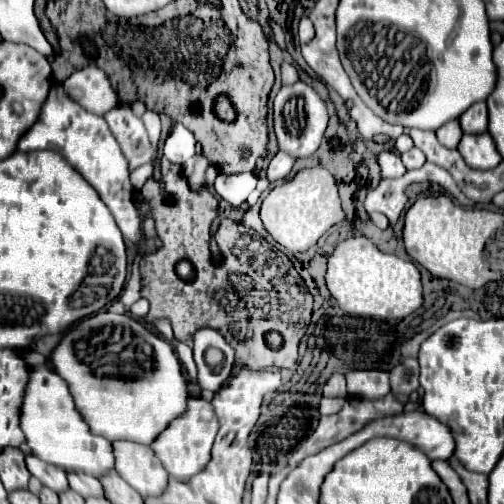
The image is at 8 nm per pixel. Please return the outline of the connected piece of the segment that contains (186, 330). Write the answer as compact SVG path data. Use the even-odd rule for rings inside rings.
M161 157L161 177L163 177L163 185L157 183L153 177L149 177L141 189L145 201L151 207L157 235L163 241L161 249L157 249L151 255L145 255L139 263L141 279L143 279L141 297L145 297L151 305L149 319L157 319L157 317L171 319L175 327L175 339L187 345L191 345L191 335L199 327L213 327L221 331L227 343L235 349L237 363L249 369L267 369L267 367L293 369L299 359L299 341L311 323L315 299L305 287L291 259L283 251L273 247L267 239L263 239L257 231L245 227L243 223L223 219L215 233L215 241L219 245L219 257L221 257L219 263L215 263L209 241L211 241L211 225L219 213L219 201L209 191L205 191L205 195L195 195L193 191L189 191L189 185L181 167L175 163L169 163L165 157ZM181 259L187 259L193 263L193 269L195 269L193 281L183 281L175 273L175 263ZM273 329L283 335L283 347L279 351L269 349L265 343L265 333Z

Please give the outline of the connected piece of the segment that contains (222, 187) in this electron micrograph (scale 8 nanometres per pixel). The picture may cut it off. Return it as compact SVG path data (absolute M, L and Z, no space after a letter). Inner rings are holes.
M243 172L230 175L219 173L213 187L221 199L231 203L233 207L238 207L249 197L251 191L255 191L257 181L259 179L255 173Z

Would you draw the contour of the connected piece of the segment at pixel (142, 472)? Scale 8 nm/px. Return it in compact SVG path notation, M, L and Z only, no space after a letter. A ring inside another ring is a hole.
M115 441L115 469L141 497L159 497L169 483L169 473L147 445Z

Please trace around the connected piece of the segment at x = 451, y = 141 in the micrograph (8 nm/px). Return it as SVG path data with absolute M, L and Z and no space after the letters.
M449 121L449 123L445 123L443 127L437 129L437 139L439 139L441 145L445 145L447 149L457 149L461 137L463 137L463 131L461 131L459 121Z

